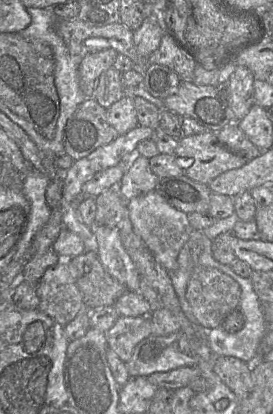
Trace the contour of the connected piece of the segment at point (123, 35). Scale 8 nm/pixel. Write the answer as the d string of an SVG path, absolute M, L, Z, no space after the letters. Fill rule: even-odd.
M79 18L58 19L56 33L63 39L70 54L85 57L92 52L112 48L138 64L133 31L121 22L94 25Z

